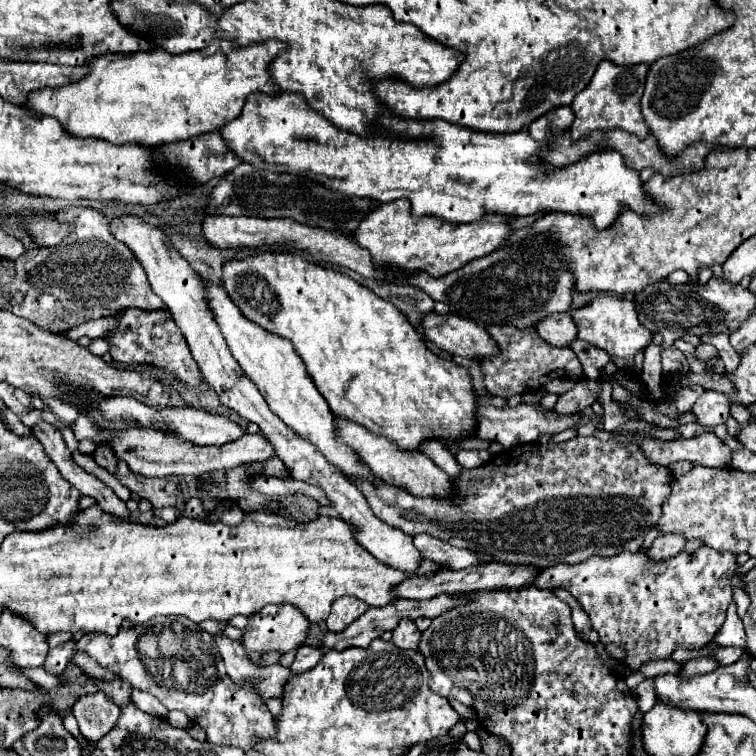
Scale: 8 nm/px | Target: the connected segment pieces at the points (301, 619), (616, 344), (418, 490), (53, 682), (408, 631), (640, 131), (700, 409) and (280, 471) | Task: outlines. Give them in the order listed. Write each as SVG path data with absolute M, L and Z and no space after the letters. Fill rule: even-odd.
M268 604L264 606L256 616L248 620L248 628L244 630L242 646L244 650L256 650L256 652L268 652L268 650L278 650L278 652L290 652L300 648L306 642L310 622L308 618L292 604Z
M600 294L590 304L570 310L570 316L578 328L578 334L576 334L578 340L594 344L618 358L632 358L632 356L636 356L638 350L646 348L652 342L652 332L648 328L644 328L636 318L636 308L632 304L632 298Z
M334 418L334 422L336 422L338 440L344 442L346 446L350 446L358 454L360 462L370 466L370 472L376 478L380 478L392 486L398 486L398 488L408 488L408 492L412 492L414 496L444 496L444 492L452 492L450 476L422 452L400 450L396 444L392 444L384 436L372 434L372 432L360 428L360 424L352 424L352 420Z
M43 667L19 668L19 671L46 689L58 687L59 678L49 674Z
M400 620L400 624L392 632L392 642L402 650L418 650L420 644L420 630L412 620Z
M602 60L598 64L598 70L590 84L576 96L576 100L570 104L576 118L572 122L570 134L572 140L584 138L590 130L610 130L610 128L622 128L630 134L636 134L638 138L648 136L648 126L644 124L644 116L640 112L640 98L644 92L644 82L648 74L648 64L634 64L634 66L618 66L614 62Z
M702 392L702 396L692 406L692 414L696 416L698 424L704 428L714 428L718 424L726 424L730 418L730 404L728 396L720 392Z
M280 458L268 460L268 464L264 464L264 472L262 474L266 474L266 476L290 476L286 472L286 466L284 466L284 462Z

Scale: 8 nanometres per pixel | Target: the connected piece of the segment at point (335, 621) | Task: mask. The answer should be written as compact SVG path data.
M342 596L332 604L332 612L326 620L326 626L330 632L340 632L352 624L352 620L360 618L370 606L364 604L364 600L356 600L354 596Z

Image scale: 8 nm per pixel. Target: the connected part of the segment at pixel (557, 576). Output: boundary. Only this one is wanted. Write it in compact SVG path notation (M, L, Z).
M708 546L694 554L680 552L662 564L652 564L646 552L622 552L612 560L592 556L584 564L542 568L526 586L568 590L590 616L608 656L636 672L648 660L666 660L678 648L704 648L714 640L732 602L730 576L736 568L730 552L716 552Z

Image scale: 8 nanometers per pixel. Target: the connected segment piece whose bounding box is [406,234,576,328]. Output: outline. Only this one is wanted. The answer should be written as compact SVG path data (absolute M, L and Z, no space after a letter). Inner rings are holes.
M534 234L488 256L470 260L460 270L442 278L416 272L408 274L406 282L424 290L432 300L448 304L452 314L474 320L476 324L516 324L518 328L526 328L544 316L568 312L576 280L568 272L568 262L558 248L558 240L550 234Z

